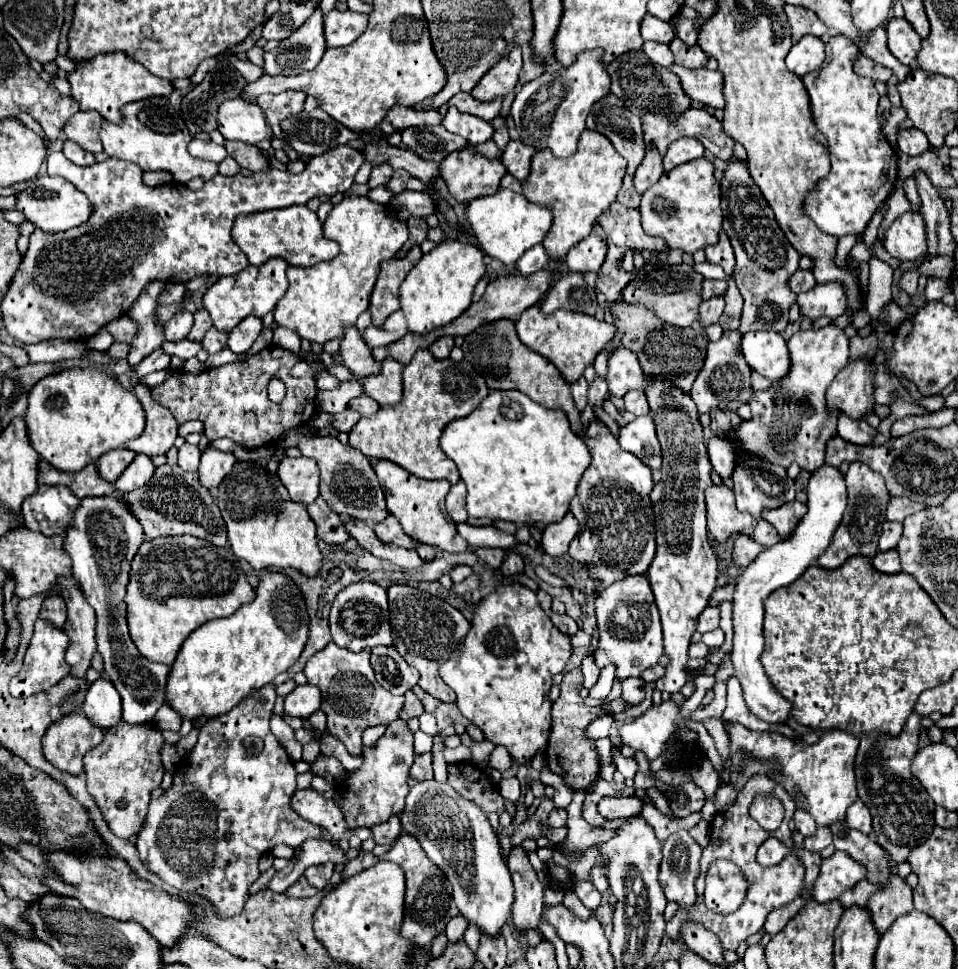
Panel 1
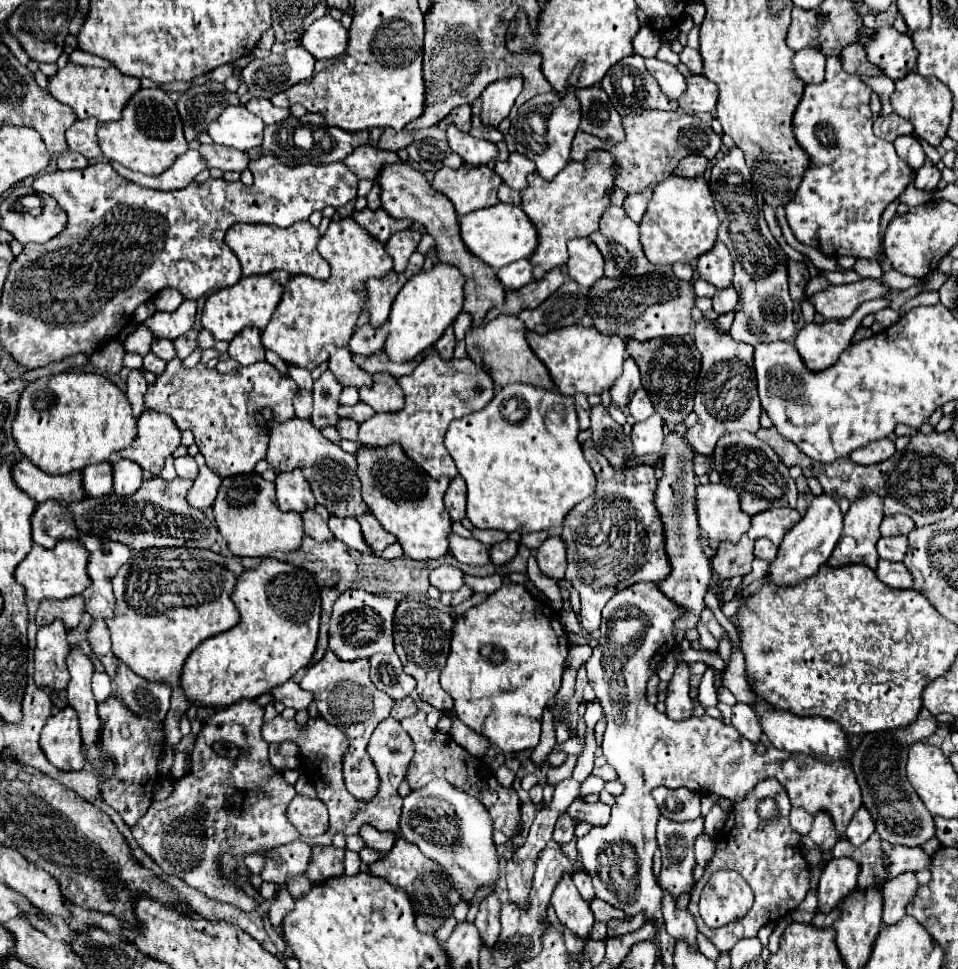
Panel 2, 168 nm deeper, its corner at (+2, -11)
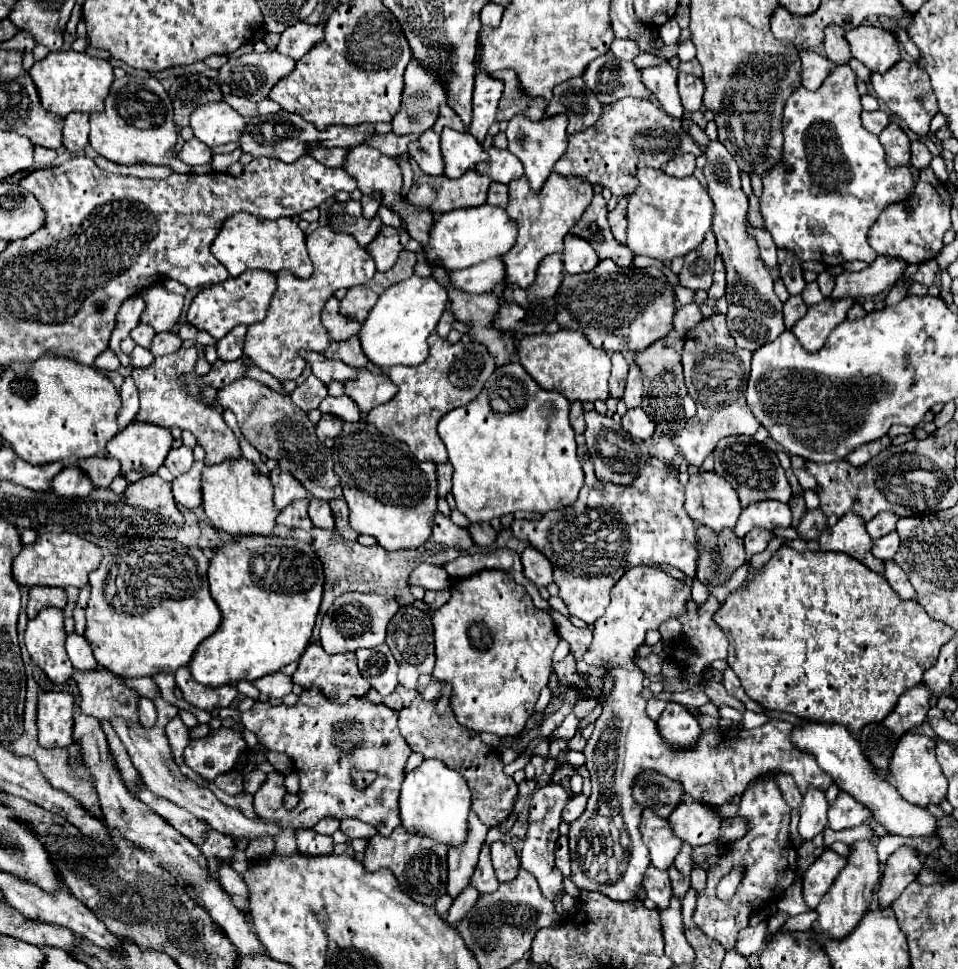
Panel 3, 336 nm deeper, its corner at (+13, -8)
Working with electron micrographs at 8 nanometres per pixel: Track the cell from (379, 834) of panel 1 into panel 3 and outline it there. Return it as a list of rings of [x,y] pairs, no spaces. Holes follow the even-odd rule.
[[[344,818],[344,820],[340,822],[340,830],[342,830],[350,840],[354,840],[354,838],[364,838],[364,840],[368,840],[370,836],[376,834],[376,828],[374,828],[374,826],[366,824],[366,822],[362,822],[362,820],[356,820],[356,818]]]

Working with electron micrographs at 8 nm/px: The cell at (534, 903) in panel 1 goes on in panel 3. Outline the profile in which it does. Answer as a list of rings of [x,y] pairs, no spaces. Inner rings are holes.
[[[494,842],[490,844],[490,850],[492,850],[492,864],[496,870],[498,882],[514,880],[514,876],[518,876],[518,870],[520,870],[518,852],[506,842]]]

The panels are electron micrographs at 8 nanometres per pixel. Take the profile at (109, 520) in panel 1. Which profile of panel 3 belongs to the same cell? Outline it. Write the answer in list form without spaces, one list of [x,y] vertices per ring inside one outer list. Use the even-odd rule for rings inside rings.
[[[140,696],[138,698],[138,716],[140,716],[140,722],[144,724],[144,728],[150,728],[156,720],[156,708],[152,704],[152,700]]]

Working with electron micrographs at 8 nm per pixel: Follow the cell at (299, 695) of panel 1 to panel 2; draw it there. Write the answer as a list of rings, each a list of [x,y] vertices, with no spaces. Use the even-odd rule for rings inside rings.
[[[295,681],[273,687],[271,695],[275,701],[283,703],[285,707],[295,707],[295,709],[303,709],[313,701],[313,695],[309,695],[309,691],[303,691]]]

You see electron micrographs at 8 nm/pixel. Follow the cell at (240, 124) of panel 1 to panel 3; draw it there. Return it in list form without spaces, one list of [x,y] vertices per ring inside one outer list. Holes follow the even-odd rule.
[[[224,100],[198,106],[190,116],[194,136],[210,148],[238,142],[246,128],[246,118],[232,110]]]

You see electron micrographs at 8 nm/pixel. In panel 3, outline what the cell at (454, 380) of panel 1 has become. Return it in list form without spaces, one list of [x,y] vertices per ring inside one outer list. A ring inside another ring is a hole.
[[[430,334],[428,344],[430,356],[422,364],[410,368],[398,366],[388,370],[388,378],[396,382],[398,394],[388,404],[368,412],[364,420],[368,424],[374,424],[382,434],[404,440],[418,462],[432,460],[434,464],[442,464],[448,461],[448,455],[436,432],[436,424],[446,412],[472,402],[480,394],[486,380],[494,372],[494,360],[488,354],[486,346],[476,344],[470,338],[466,338],[466,344],[462,340],[450,344],[448,340]]]

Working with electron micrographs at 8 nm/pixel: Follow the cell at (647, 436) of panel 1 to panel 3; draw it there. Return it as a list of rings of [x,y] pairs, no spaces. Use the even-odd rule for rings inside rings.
[[[642,408],[628,410],[622,416],[622,428],[626,428],[626,432],[630,432],[630,436],[638,440],[648,440],[654,434],[654,422]]]

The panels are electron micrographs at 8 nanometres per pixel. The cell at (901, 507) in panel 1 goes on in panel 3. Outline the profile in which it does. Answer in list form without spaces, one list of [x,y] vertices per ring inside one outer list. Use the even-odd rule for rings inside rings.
[[[882,512],[882,514],[878,514],[874,520],[870,520],[870,522],[866,524],[868,534],[870,534],[872,538],[880,538],[880,536],[886,536],[888,532],[894,532],[898,518],[900,518],[900,516],[894,514],[894,512]]]

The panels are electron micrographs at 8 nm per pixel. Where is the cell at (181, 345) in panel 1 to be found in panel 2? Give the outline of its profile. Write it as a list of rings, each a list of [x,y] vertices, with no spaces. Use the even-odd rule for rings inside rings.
[[[155,337],[155,339],[153,339],[153,345],[151,345],[151,351],[153,351],[157,357],[165,359],[165,361],[169,361],[169,359],[175,357],[173,343],[171,343],[169,339],[159,339],[159,337]]]

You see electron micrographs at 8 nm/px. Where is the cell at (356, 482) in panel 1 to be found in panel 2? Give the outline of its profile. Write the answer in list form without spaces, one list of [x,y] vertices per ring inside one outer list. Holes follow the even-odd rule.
[[[263,407],[261,411],[257,411],[255,419],[257,423],[267,425],[269,449],[265,459],[269,465],[273,465],[277,471],[301,469],[313,489],[317,503],[325,505],[331,515],[357,519],[357,515],[363,515],[369,511],[361,499],[361,483],[357,479],[355,455],[345,453],[339,445],[325,439],[309,419],[291,417],[285,423],[277,423],[271,407]]]

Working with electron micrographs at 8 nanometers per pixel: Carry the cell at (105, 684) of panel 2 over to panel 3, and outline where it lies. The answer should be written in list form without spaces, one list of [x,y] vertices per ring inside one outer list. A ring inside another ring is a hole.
[[[70,634],[66,638],[66,652],[68,652],[68,658],[70,658],[70,662],[72,662],[72,666],[76,670],[80,670],[80,672],[92,672],[94,668],[98,668],[98,662],[94,660],[90,644],[86,642],[84,636]]]

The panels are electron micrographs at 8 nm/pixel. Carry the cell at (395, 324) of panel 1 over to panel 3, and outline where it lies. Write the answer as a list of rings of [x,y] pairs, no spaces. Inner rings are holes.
[[[334,296],[326,302],[326,306],[322,310],[322,322],[328,328],[334,342],[344,342],[344,340],[356,336],[360,332],[360,328],[362,328],[362,324],[358,320],[348,318],[348,316],[344,316],[340,312],[338,300]]]

